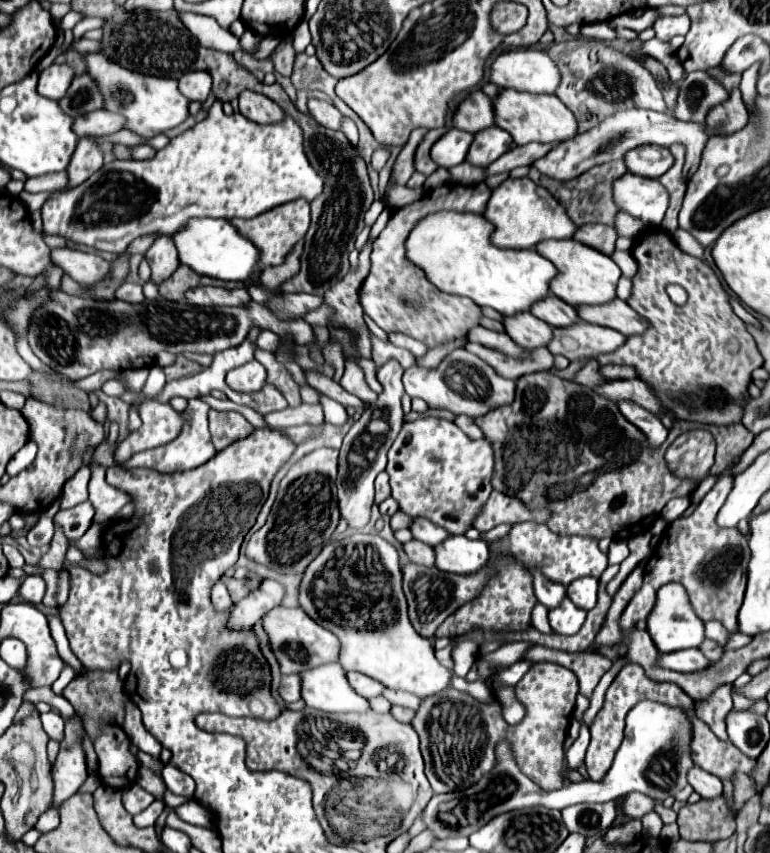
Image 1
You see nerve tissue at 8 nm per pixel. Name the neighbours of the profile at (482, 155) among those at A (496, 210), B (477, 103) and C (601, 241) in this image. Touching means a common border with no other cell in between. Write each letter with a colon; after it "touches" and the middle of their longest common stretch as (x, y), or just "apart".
A: apart
B: touches (484, 129)
C: apart

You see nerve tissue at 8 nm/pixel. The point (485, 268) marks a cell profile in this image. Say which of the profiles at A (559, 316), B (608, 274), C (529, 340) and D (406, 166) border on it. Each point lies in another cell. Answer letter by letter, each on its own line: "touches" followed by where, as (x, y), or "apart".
A: touches (537, 301)
B: touches (552, 265)
C: touches (515, 313)
D: apart

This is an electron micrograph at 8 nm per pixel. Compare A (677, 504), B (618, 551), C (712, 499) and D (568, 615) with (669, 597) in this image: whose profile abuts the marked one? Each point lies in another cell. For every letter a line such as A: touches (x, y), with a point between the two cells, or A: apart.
A: apart
B: apart
C: touches (687, 599)
D: apart

